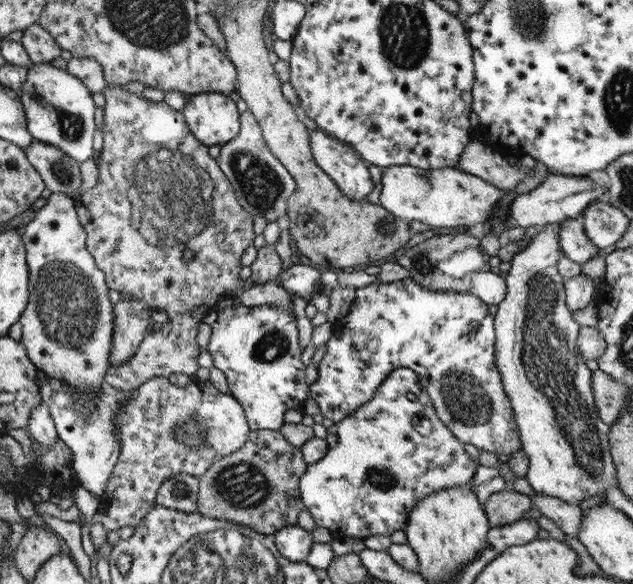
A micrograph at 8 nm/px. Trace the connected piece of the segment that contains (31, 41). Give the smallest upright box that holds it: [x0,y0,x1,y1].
[20,22,62,64]

